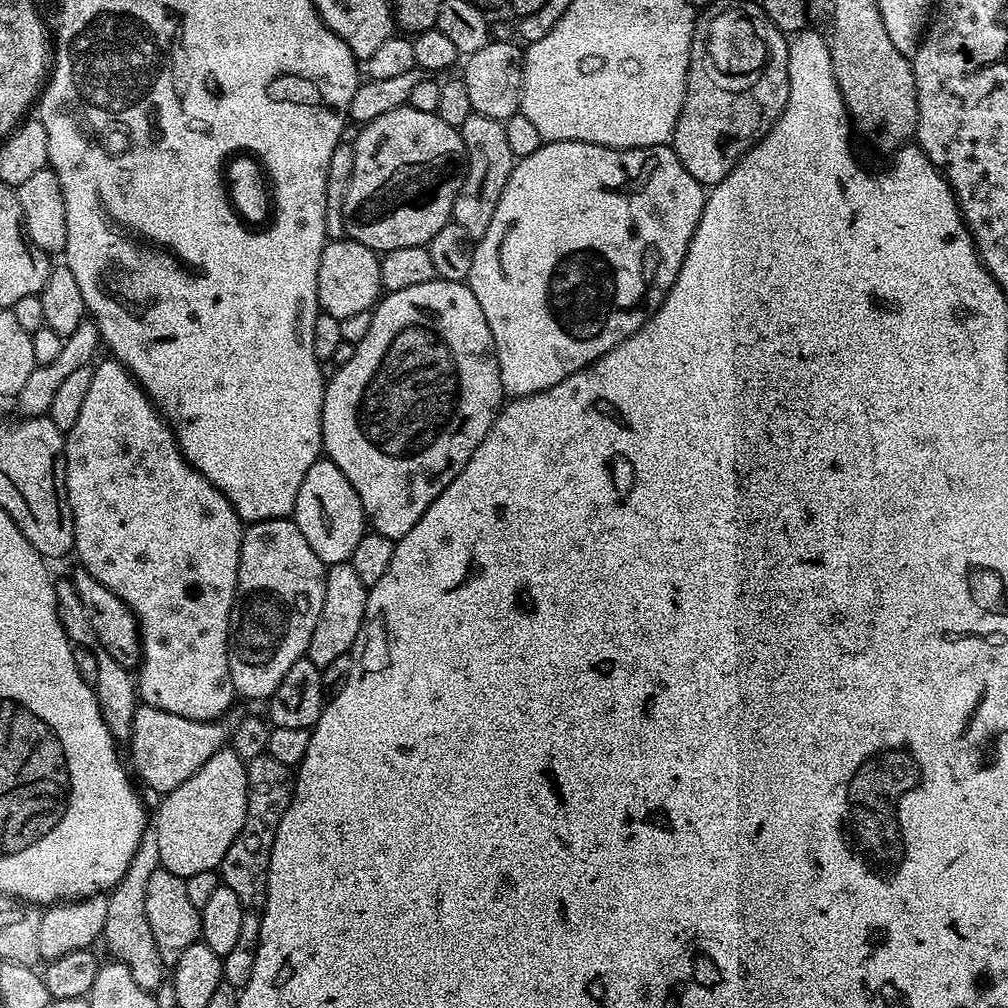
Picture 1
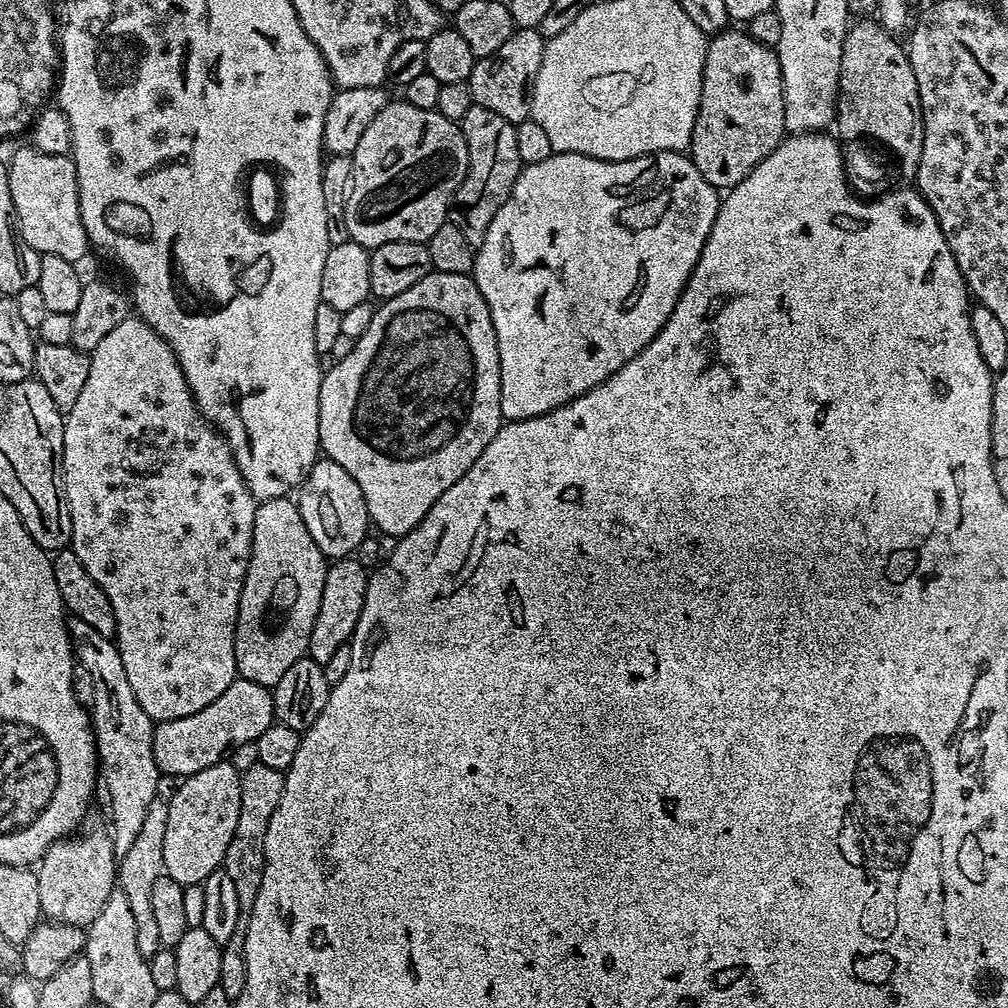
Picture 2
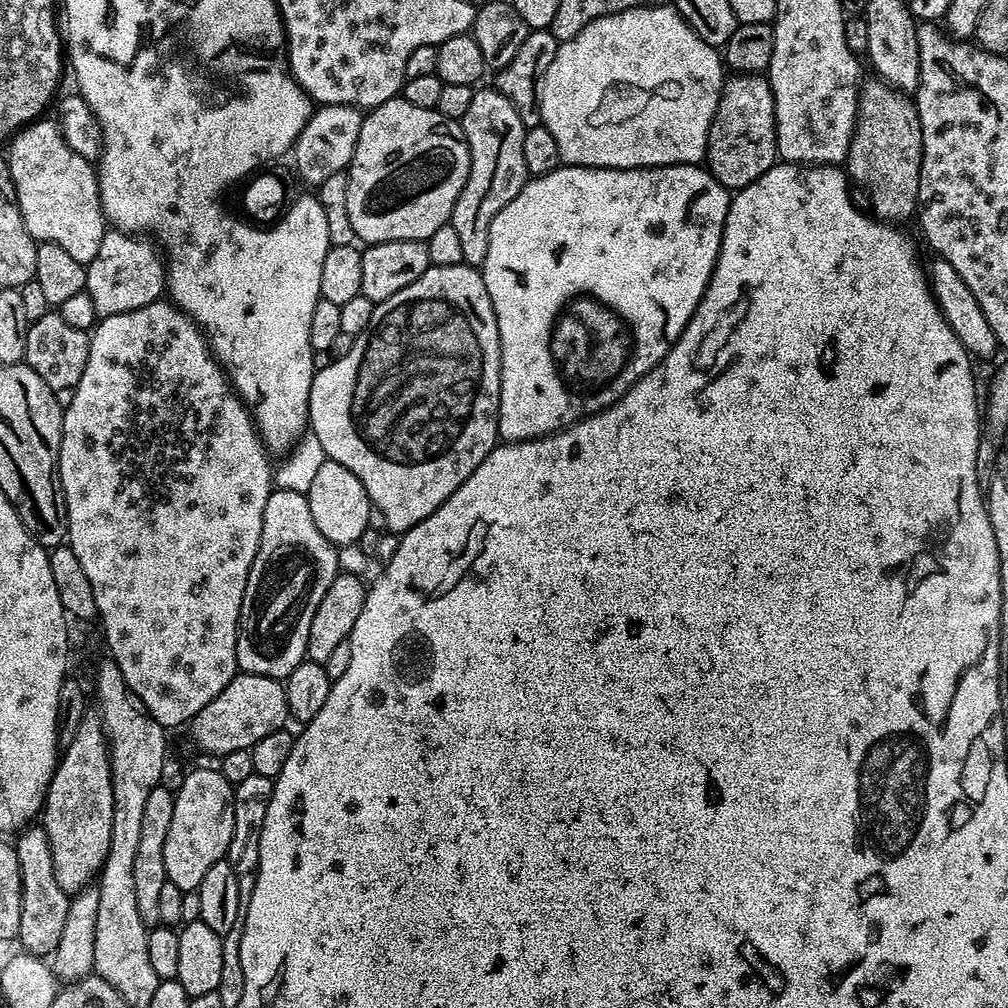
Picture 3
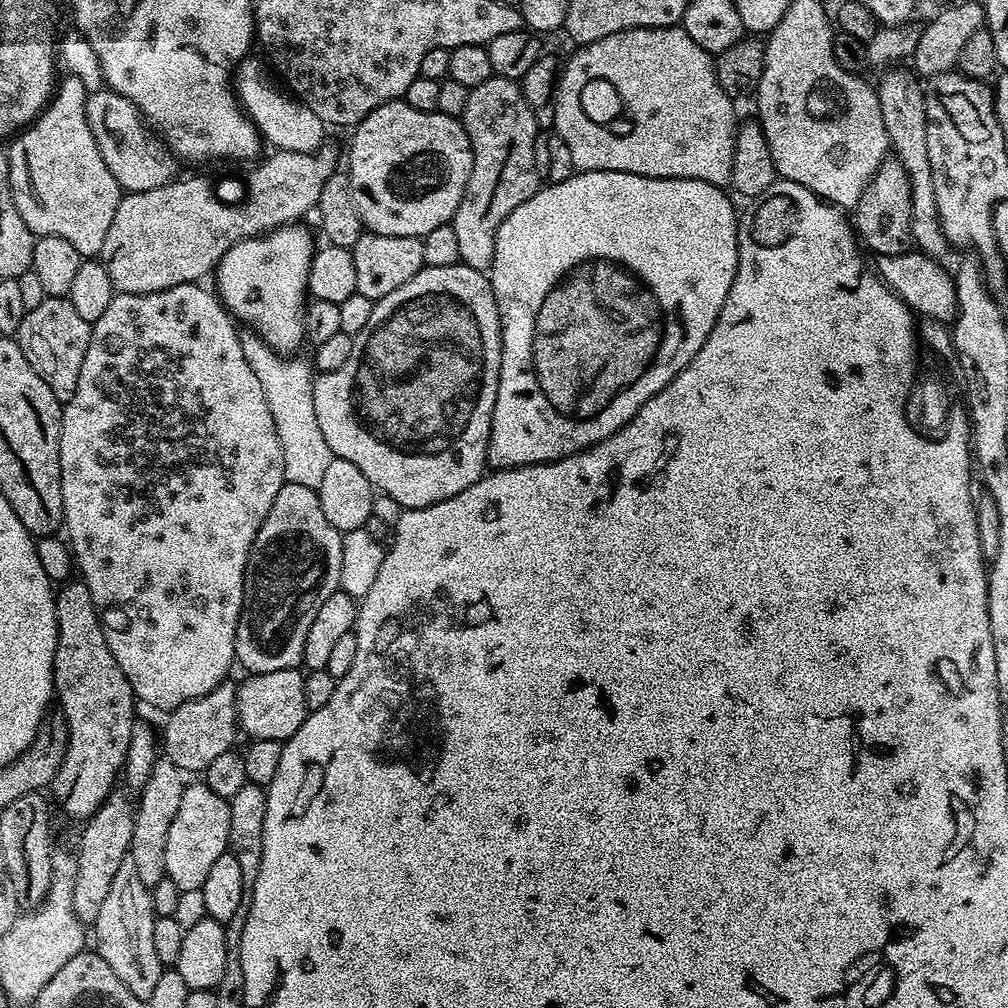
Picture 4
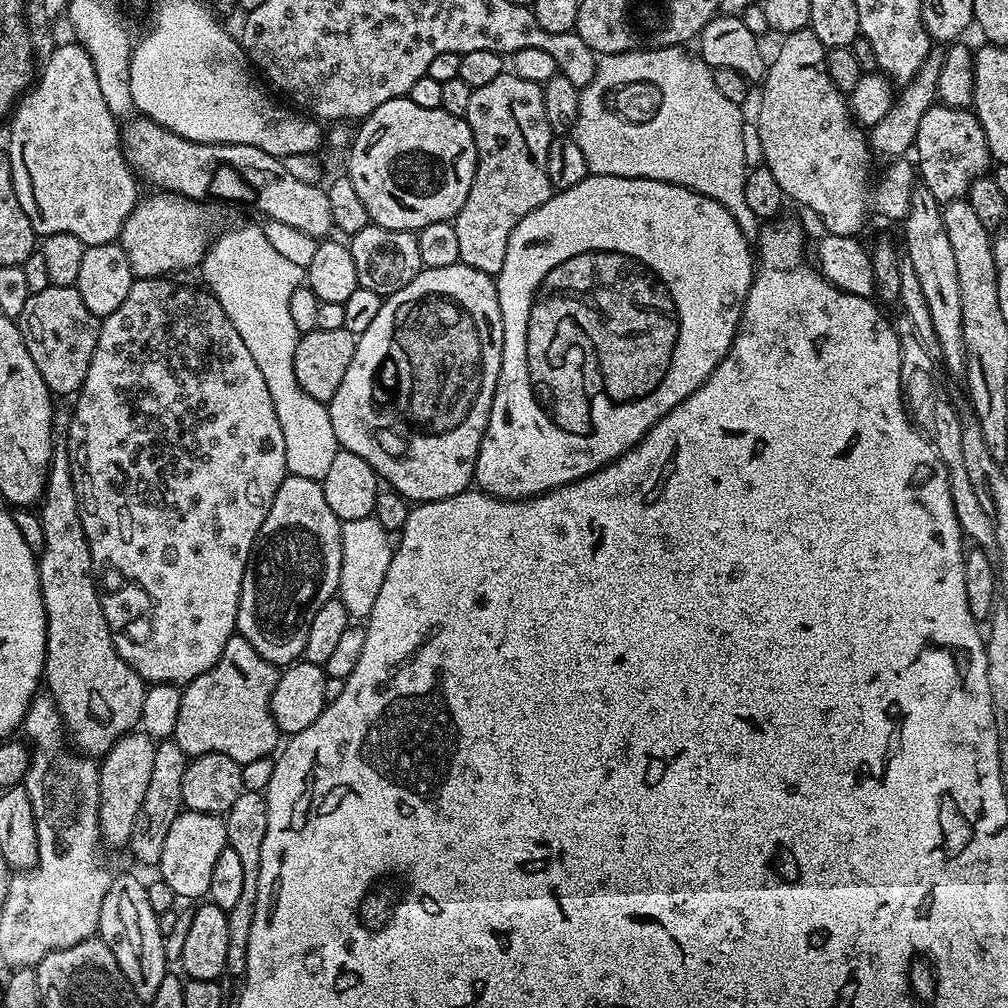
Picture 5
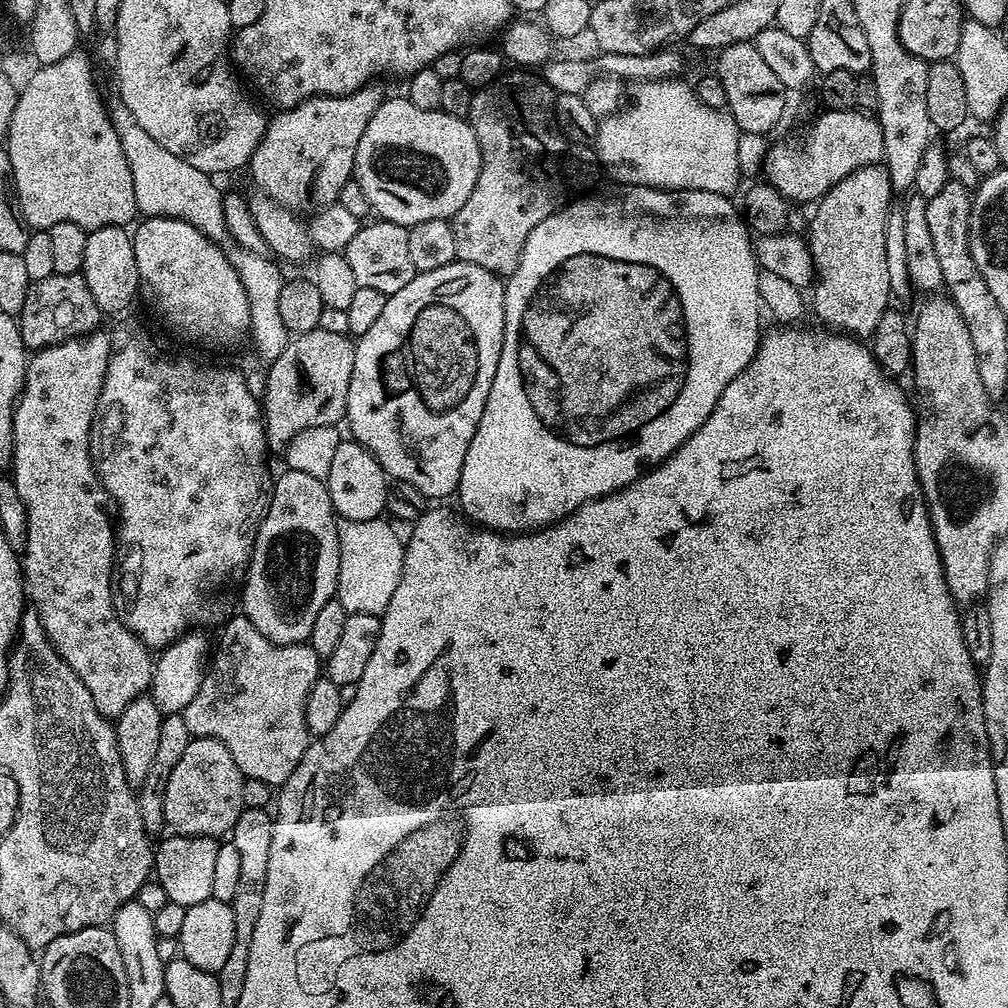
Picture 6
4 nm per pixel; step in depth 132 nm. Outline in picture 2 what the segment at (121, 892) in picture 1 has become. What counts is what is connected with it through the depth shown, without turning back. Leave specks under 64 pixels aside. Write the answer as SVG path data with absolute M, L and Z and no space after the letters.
M157 798L150 802L150 810L146 810L146 818L138 838L118 860L118 888L126 894L126 902L130 902L130 910L134 914L134 930L138 934L138 950L145 958L153 956L162 946L158 938L158 925L154 918L154 909L150 902L150 890L154 890L154 882L165 875L162 858L162 842L166 839L166 818L168 817L168 800Z

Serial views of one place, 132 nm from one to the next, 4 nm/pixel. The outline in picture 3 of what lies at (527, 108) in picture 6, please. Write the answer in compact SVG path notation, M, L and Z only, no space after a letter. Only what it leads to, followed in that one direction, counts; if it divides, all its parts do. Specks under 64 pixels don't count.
M480 86L473 91L470 106L466 114L458 121L460 131L468 144L470 170L462 194L454 202L451 223L462 245L462 258L469 266L483 265L486 258L486 246L490 238L490 222L522 190L529 179L526 170L526 157L522 154L522 142L526 131L522 118L495 86Z

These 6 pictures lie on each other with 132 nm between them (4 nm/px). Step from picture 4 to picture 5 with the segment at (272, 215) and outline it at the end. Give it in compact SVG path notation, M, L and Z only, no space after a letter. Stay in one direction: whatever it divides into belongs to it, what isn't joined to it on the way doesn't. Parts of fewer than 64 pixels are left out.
M161 193L161 194L152 194L156 196L148 196L141 199L134 206L132 213L128 218L126 218L126 222L122 226L122 230L120 231L120 239L118 241L120 245L120 249L124 251L126 254L126 258L130 266L132 267L133 277L136 278L164 278L169 274L176 274L172 272L184 272L187 268L195 269L197 265L199 265L200 261L204 259L204 256L208 252L208 246L212 243L214 239L214 231L212 232L212 220L208 217L208 212L204 209L205 205L201 203L199 200L189 200L186 196L177 196L171 193Z

